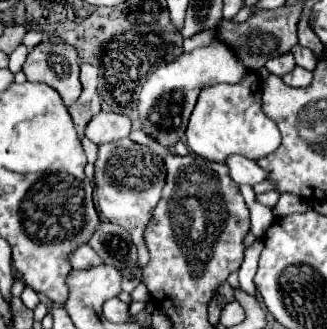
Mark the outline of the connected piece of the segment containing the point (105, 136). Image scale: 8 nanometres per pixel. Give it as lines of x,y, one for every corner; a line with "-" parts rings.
99,112
85,126
85,136
95,144
107,144
127,138
131,132
131,120
115,112

